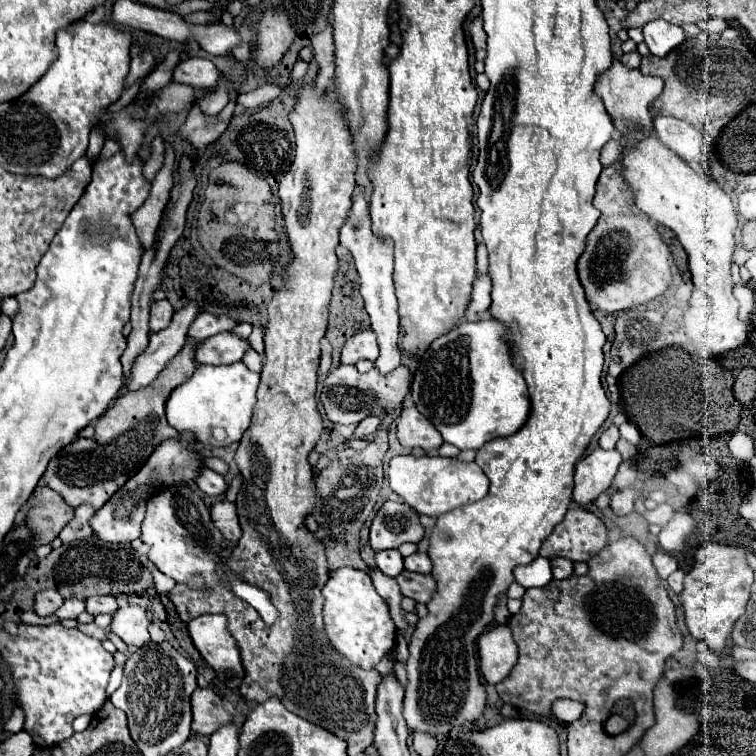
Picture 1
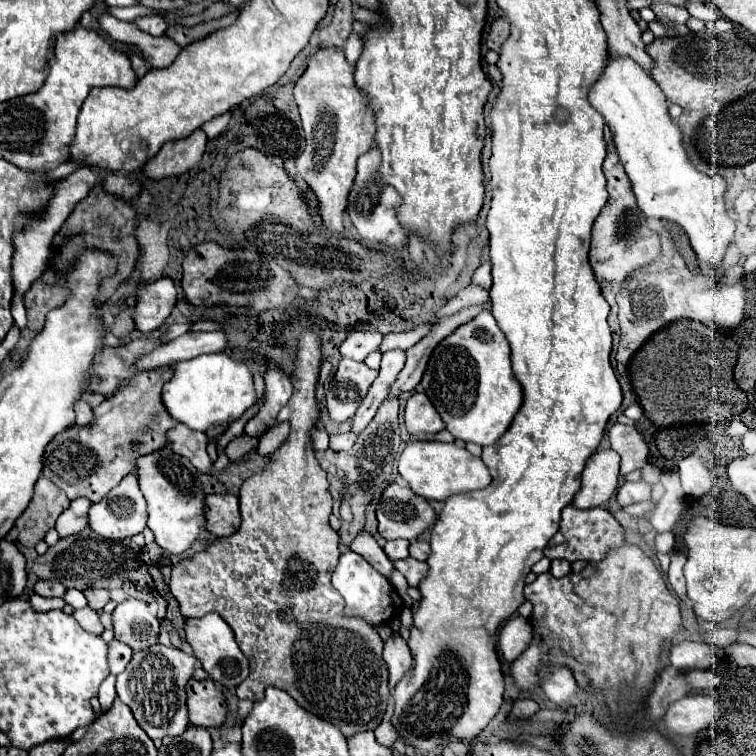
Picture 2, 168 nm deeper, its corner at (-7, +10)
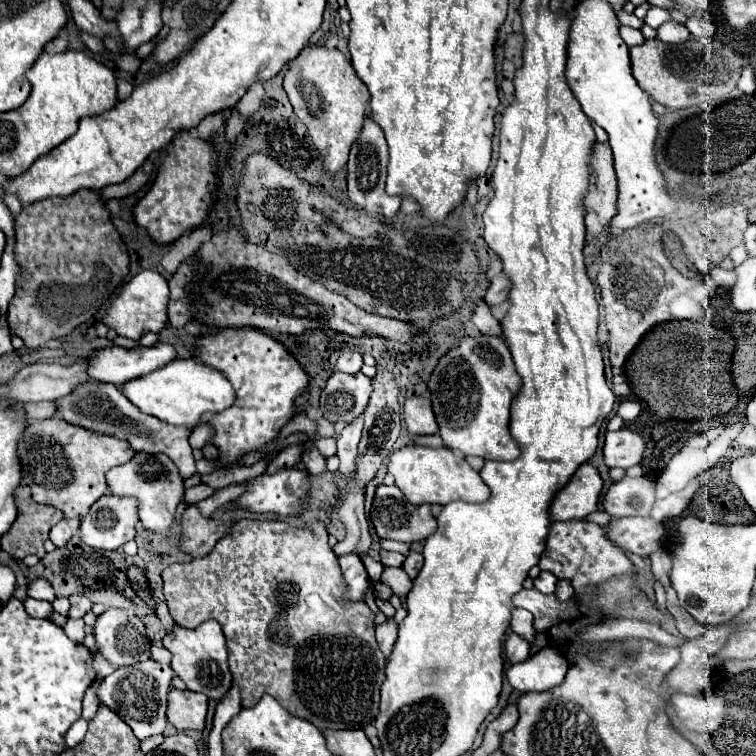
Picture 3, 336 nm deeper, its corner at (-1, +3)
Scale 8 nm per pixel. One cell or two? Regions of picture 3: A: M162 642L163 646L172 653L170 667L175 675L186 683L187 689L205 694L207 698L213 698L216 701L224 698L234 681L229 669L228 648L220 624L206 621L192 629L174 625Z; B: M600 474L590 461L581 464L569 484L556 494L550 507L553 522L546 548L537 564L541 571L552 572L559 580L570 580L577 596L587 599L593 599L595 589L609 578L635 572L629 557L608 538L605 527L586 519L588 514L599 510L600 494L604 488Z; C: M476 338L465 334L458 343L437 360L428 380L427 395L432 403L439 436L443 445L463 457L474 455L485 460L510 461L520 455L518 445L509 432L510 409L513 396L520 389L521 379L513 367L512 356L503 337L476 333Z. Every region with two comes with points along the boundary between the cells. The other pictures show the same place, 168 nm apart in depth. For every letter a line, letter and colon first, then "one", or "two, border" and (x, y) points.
A: one
B: two, border (585, 519), (569, 519), (553, 521)
C: one

